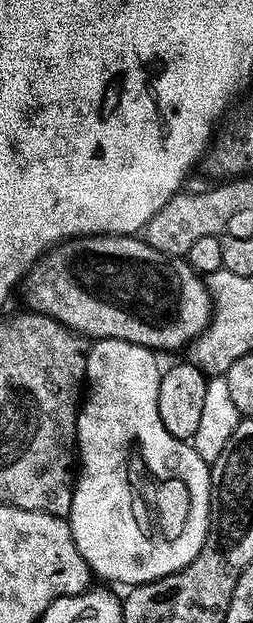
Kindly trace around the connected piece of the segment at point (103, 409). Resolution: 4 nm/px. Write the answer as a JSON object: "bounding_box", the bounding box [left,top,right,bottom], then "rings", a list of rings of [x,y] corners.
{"bounding_box":[68,339,211,587],"rings":[[[97,339],[88,346],[85,358],[87,359],[87,371],[85,380],[88,388],[87,396],[80,406],[77,414],[77,451],[79,454],[79,476],[75,481],[73,490],[73,502],[68,515],[71,535],[75,539],[75,547],[79,547],[79,555],[89,564],[90,570],[109,581],[118,581],[124,587],[145,585],[148,581],[158,581],[164,577],[170,577],[181,569],[186,569],[201,553],[205,540],[209,537],[211,524],[211,505],[207,500],[207,482],[211,477],[210,462],[204,461],[190,442],[180,437],[171,435],[167,427],[163,427],[163,419],[159,419],[159,383],[163,379],[163,365],[157,362],[158,354],[152,349],[127,343],[123,339]]]}

